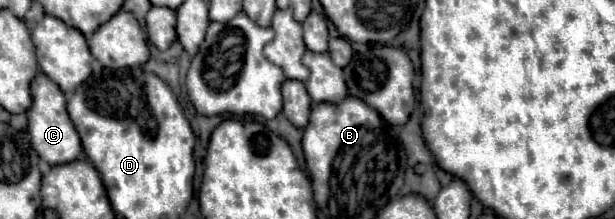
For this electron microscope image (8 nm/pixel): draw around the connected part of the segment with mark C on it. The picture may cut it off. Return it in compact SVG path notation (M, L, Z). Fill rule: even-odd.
M42 72L36 74L30 88L32 88L32 100L34 100L28 110L28 132L30 132L32 148L36 148L38 156L48 164L68 164L68 162L76 160L82 150L82 144L80 144L80 136L68 116L64 94Z

